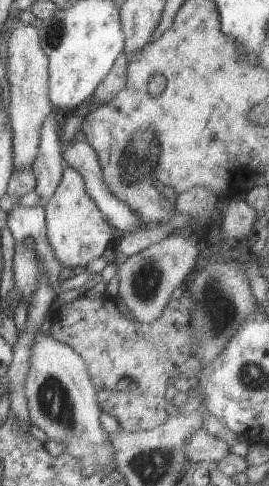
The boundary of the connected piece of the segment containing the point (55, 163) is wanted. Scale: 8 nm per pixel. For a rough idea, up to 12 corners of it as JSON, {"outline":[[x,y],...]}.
{"outline":[[51,113],[40,130],[31,167],[42,209],[66,166],[58,138],[62,116]]}

